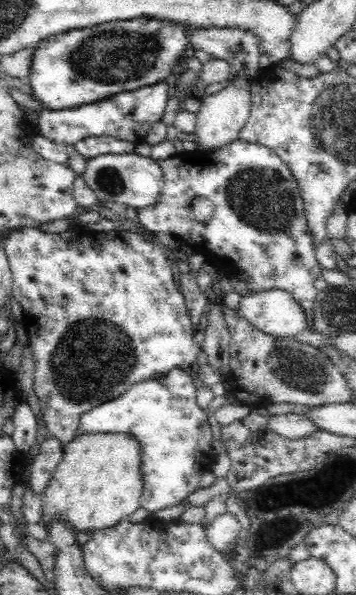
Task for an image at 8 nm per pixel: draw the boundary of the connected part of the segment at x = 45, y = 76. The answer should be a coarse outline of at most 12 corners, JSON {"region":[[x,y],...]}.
{"region":[[140,17],[51,35],[33,98],[59,110],[164,81],[194,27]]}

